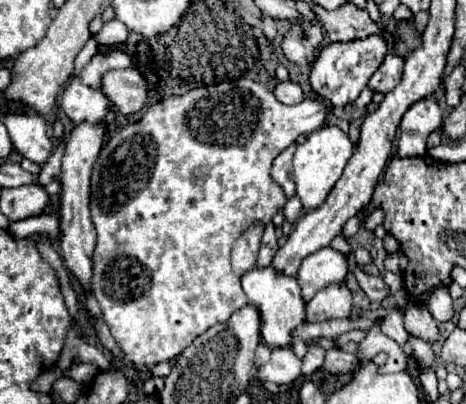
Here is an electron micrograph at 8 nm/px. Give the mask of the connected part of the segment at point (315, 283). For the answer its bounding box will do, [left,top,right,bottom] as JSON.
[296,246,348,302]

